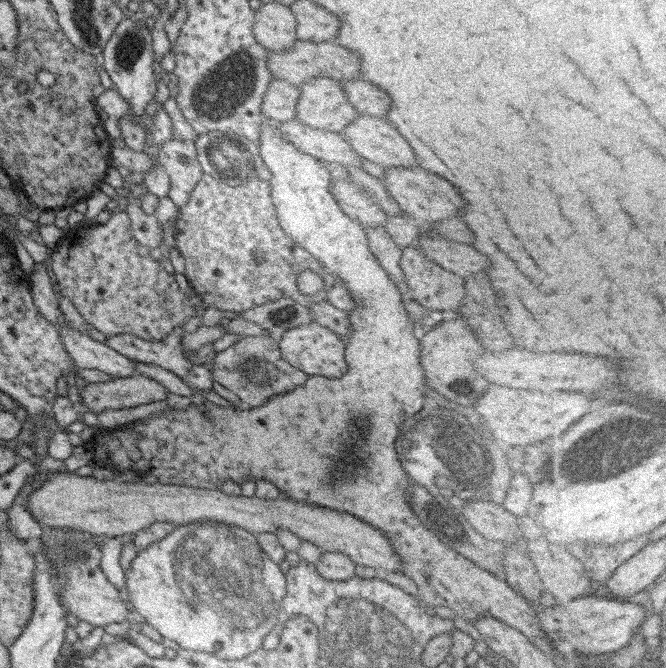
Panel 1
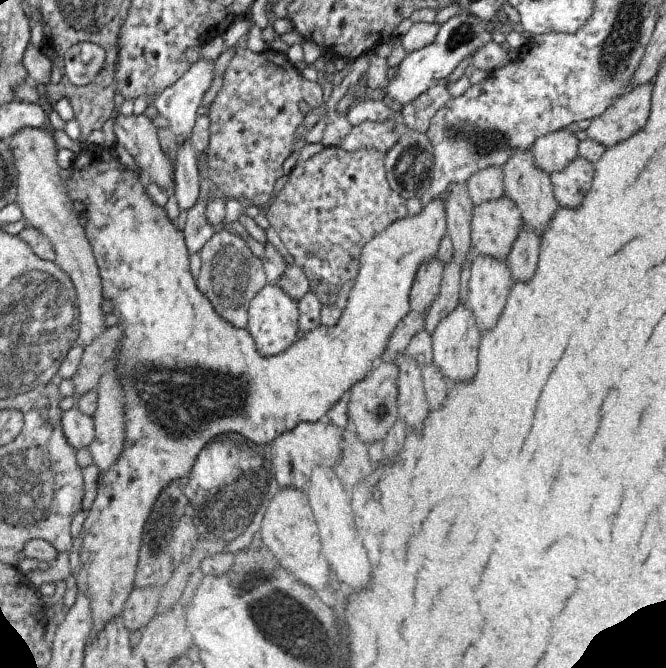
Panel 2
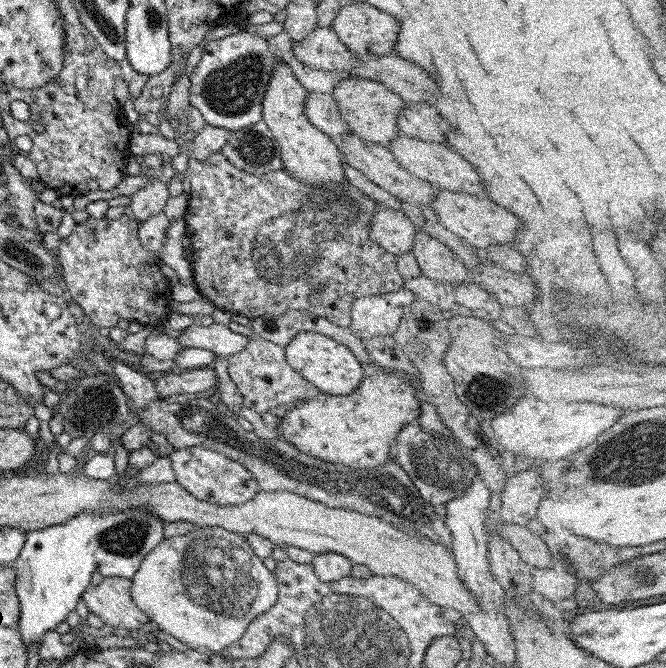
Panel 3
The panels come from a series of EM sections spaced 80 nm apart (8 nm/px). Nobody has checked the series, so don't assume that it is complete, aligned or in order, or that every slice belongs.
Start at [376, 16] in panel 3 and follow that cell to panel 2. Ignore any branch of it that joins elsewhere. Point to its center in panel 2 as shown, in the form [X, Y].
[570, 184]

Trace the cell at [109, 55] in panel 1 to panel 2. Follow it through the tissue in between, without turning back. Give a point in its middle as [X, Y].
[462, 35]

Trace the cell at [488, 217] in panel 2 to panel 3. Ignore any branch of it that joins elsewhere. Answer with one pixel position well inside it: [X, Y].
[371, 111]

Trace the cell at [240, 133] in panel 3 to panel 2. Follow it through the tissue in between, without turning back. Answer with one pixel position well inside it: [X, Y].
[409, 166]

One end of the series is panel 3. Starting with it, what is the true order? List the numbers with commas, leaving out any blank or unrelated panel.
3, 1, 2

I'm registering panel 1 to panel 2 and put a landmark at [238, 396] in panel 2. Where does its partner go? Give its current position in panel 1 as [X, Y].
[368, 409]

